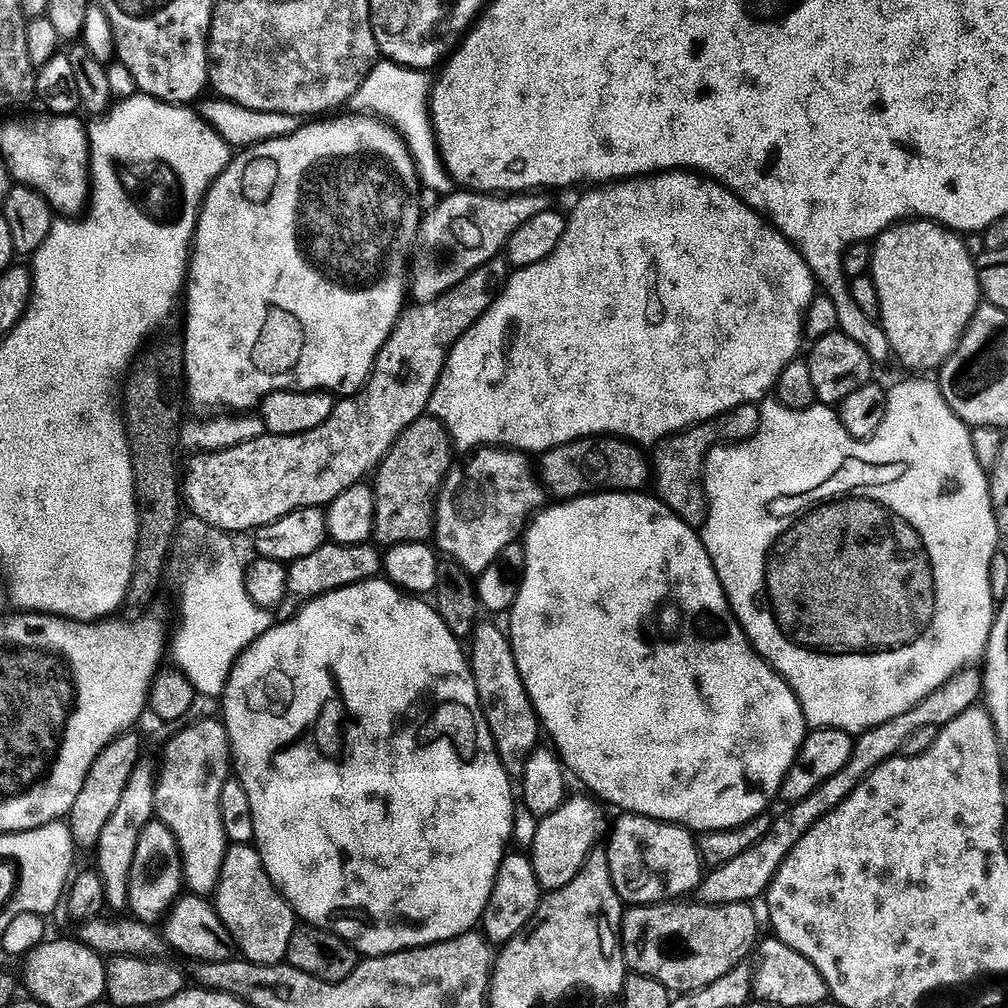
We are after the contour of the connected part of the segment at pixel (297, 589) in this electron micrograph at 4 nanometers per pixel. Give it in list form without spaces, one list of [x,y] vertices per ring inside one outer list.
[[[325,542],[314,554],[306,554],[306,558],[293,560],[288,568],[288,599],[289,605],[303,606],[310,600],[330,594],[334,590],[342,590],[346,586],[361,584],[367,580],[377,579],[382,568],[382,556],[372,549],[371,543],[338,544]]]

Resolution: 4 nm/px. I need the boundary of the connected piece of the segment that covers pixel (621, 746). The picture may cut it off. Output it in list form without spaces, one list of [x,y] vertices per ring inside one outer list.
[[[601,492],[577,496],[575,500],[556,502],[553,508],[545,507],[527,525],[523,544],[528,551],[528,573],[524,576],[524,584],[522,580],[519,585],[516,604],[510,613],[510,639],[520,677],[524,679],[524,688],[532,699],[543,731],[552,735],[551,743],[565,769],[569,773],[576,772],[577,778],[589,788],[587,791],[593,797],[599,798],[605,805],[625,808],[622,809],[625,813],[649,816],[665,824],[678,824],[696,834],[715,834],[725,832],[727,828],[741,828],[757,817],[752,812],[736,812],[736,796],[728,792],[728,768],[736,768],[736,760],[732,760],[732,744],[736,744],[736,736],[732,736],[732,724],[728,724],[732,716],[716,716],[716,712],[728,712],[724,704],[736,704],[736,700],[732,700],[732,696],[736,696],[736,688],[732,688],[728,680],[716,680],[716,672],[724,672],[724,668],[716,668],[716,664],[712,664],[712,648],[708,648],[708,636],[704,636],[704,632],[712,632],[712,628],[724,628],[720,620],[724,620],[724,603],[729,600],[728,593],[701,533],[670,511],[663,500],[652,494],[644,495],[648,494]]]

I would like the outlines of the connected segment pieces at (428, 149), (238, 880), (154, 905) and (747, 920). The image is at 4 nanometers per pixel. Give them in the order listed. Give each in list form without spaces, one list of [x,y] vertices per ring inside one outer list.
[[[392,61],[377,63],[364,80],[363,86],[352,96],[349,109],[368,108],[368,118],[389,123],[407,142],[408,149],[415,159],[416,170],[421,185],[438,196],[451,195],[456,190],[455,181],[448,175],[440,156],[439,144],[432,126],[431,93],[434,87],[432,78],[421,69],[402,67]]]
[[[246,844],[229,847],[214,893],[214,907],[230,930],[235,947],[244,951],[241,952],[243,959],[253,960],[255,964],[282,964],[287,961],[298,917],[288,899],[268,877],[255,847]]]
[[[159,818],[153,819],[146,830],[142,830],[138,838],[138,850],[134,852],[134,866],[128,883],[131,915],[147,925],[155,925],[184,891],[184,863],[180,857],[180,846],[172,831]]]
[[[665,902],[636,906],[627,913],[627,923],[634,927],[644,927],[644,936],[648,939],[648,952],[640,952],[638,968],[649,980],[662,982],[673,994],[698,993],[704,988],[726,978],[735,972],[741,963],[740,955],[748,948],[748,940],[752,940],[760,932],[760,920],[752,913],[753,905],[742,904],[702,904],[699,902]]]

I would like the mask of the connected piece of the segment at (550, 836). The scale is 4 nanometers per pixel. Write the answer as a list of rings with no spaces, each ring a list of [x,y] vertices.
[[[584,796],[578,797],[577,800],[575,798],[565,800],[561,808],[554,810],[554,814],[539,821],[534,863],[541,889],[555,890],[570,886],[589,867],[588,859],[591,858],[596,843],[604,836],[605,809],[595,799]]]

